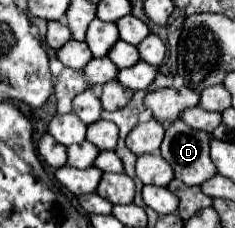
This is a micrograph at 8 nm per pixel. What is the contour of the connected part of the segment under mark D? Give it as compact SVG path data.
M175 121L167 127L161 143L161 157L173 167L175 177L185 185L201 185L217 173L209 157L211 133L203 133Z

